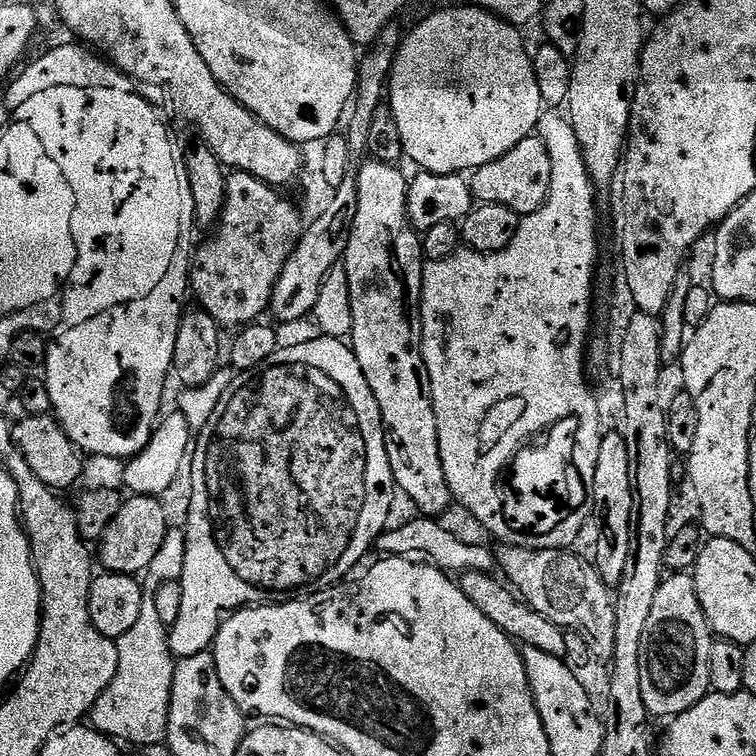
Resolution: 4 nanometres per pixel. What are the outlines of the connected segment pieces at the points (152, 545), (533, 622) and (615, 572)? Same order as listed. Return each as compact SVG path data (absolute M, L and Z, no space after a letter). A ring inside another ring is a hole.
M132 496L125 499L124 505L118 510L118 518L114 518L106 534L98 541L98 560L105 564L103 567L107 571L135 577L147 573L170 527L168 512L160 503L155 496Z
M466 572L459 577L458 583L462 594L466 594L466 598L470 598L470 602L474 602L474 606L478 606L478 610L482 610L482 614L486 614L486 618L490 618L490 622L496 629L505 632L512 637L513 641L519 642L521 645L537 648L551 656L563 658L566 654L564 629L554 622L542 618L542 614L538 614L528 607L503 579L495 580L494 577L495 575L486 572Z
M605 433L600 439L590 483L590 500L595 515L602 523L598 558L595 564L599 576L608 587L617 587L624 577L630 552L630 513L633 510L633 483L630 482L629 447L621 433Z

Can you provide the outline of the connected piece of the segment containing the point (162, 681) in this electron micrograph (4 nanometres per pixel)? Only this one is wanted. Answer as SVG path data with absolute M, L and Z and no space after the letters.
M151 602L142 606L142 614L138 614L138 622L126 630L116 641L118 650L118 670L116 677L110 682L107 690L100 695L98 702L90 713L91 727L104 733L113 741L125 740L128 744L143 746L148 744L163 744L168 739L168 719L170 718L170 698L172 697L172 675L176 672L177 661L168 645L169 625L162 622L158 610Z

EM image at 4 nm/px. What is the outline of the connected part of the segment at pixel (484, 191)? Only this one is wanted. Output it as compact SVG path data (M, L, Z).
M538 134L527 136L514 150L486 162L486 166L471 173L473 201L481 205L497 204L508 207L521 218L534 214L545 204L550 194L550 150Z

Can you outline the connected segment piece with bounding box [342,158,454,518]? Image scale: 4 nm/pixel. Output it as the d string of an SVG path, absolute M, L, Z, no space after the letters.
M368 158L360 171L355 173L360 197L342 261L342 270L348 279L348 302L352 305L350 347L358 358L358 366L362 366L362 374L366 374L366 382L382 414L386 454L390 458L397 489L403 495L404 492L408 495L409 502L420 511L417 513L421 517L440 518L454 501L440 457L438 418L434 414L430 374L424 361L420 299L426 260L421 248L421 233L412 227L408 217L410 180L399 170L395 164L384 164L380 160Z

